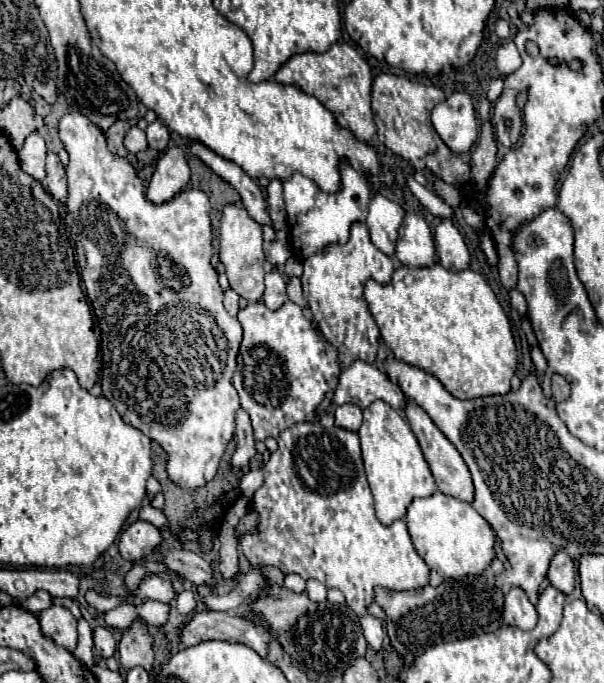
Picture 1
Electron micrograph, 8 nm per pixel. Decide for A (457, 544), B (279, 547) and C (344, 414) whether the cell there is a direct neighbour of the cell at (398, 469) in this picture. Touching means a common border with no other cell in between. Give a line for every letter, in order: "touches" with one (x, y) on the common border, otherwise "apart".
A: touches (417, 498)
B: touches (370, 487)
C: touches (361, 420)

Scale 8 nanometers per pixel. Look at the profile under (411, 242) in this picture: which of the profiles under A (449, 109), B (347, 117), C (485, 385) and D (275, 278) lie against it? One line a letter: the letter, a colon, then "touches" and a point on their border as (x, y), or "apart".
A: apart
B: apart
C: touches (416, 266)
D: apart

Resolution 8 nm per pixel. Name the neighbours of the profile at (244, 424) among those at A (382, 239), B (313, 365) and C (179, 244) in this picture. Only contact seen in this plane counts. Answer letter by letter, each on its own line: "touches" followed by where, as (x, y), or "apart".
A: apart
B: touches (250, 422)
C: touches (235, 422)

